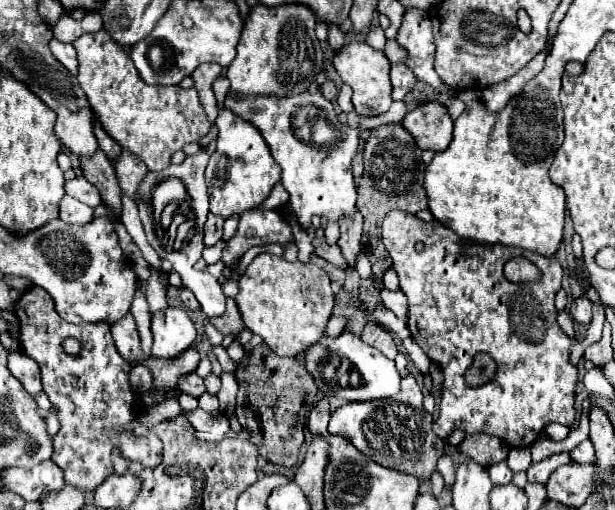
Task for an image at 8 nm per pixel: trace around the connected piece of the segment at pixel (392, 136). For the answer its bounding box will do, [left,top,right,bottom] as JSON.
[357,123,429,277]

